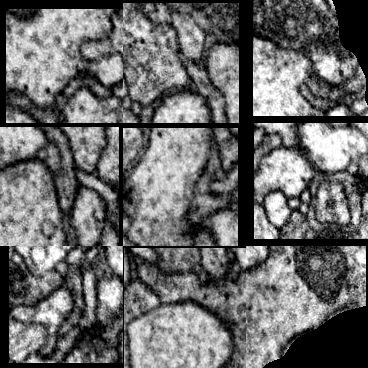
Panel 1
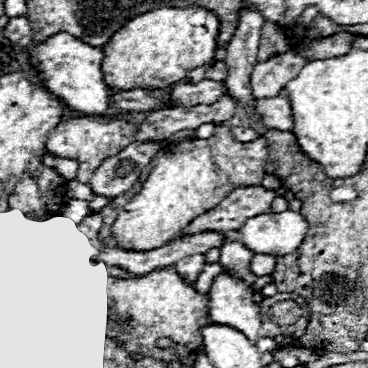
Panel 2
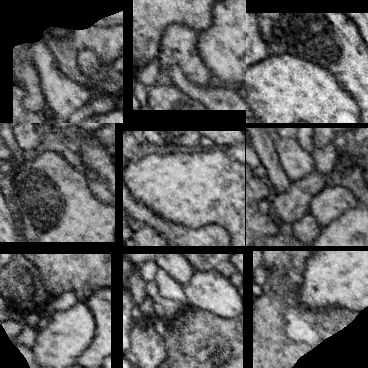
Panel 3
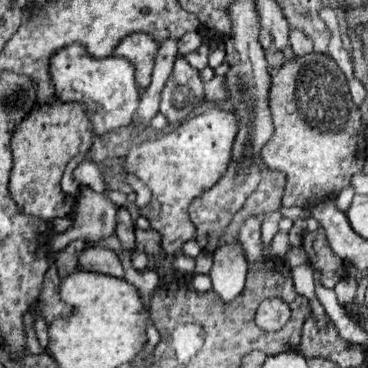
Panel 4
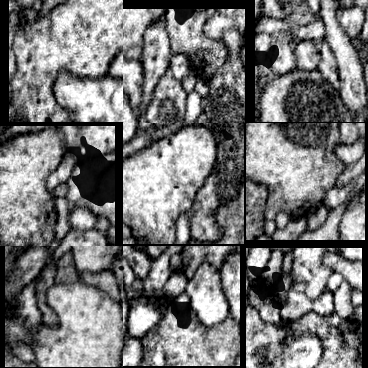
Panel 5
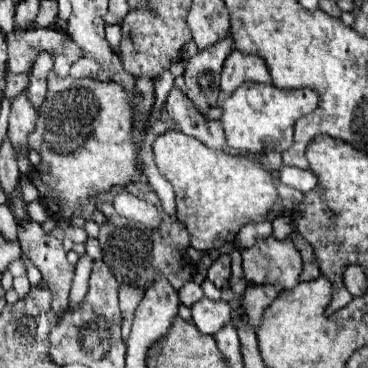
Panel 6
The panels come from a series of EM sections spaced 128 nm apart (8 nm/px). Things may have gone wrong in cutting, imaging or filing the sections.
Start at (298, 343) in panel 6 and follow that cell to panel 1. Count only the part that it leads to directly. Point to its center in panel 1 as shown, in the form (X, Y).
(174, 351)

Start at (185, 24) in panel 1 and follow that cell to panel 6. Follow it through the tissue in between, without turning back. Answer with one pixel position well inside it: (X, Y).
(25, 46)

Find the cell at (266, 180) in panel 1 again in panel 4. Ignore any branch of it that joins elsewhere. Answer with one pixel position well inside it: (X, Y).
(348, 246)

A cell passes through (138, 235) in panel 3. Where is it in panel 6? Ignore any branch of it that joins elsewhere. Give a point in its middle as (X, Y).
(136, 259)

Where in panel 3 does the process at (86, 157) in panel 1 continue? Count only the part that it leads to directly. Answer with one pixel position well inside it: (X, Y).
(179, 42)

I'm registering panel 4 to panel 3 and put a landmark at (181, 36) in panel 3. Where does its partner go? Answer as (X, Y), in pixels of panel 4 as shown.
(135, 44)

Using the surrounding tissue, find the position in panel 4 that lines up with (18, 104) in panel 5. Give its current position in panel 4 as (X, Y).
(20, 89)

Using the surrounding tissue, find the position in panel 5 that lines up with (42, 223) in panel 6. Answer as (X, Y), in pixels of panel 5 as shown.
(321, 217)

